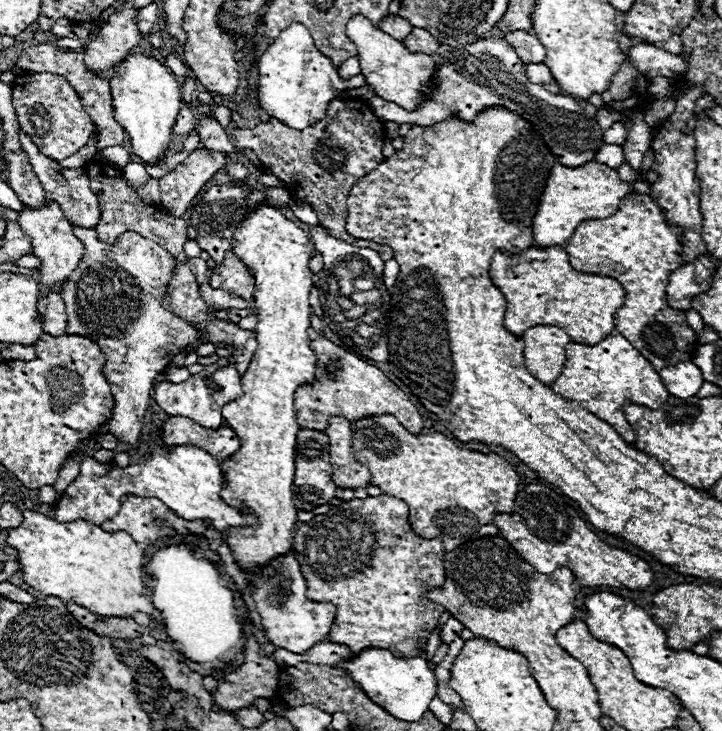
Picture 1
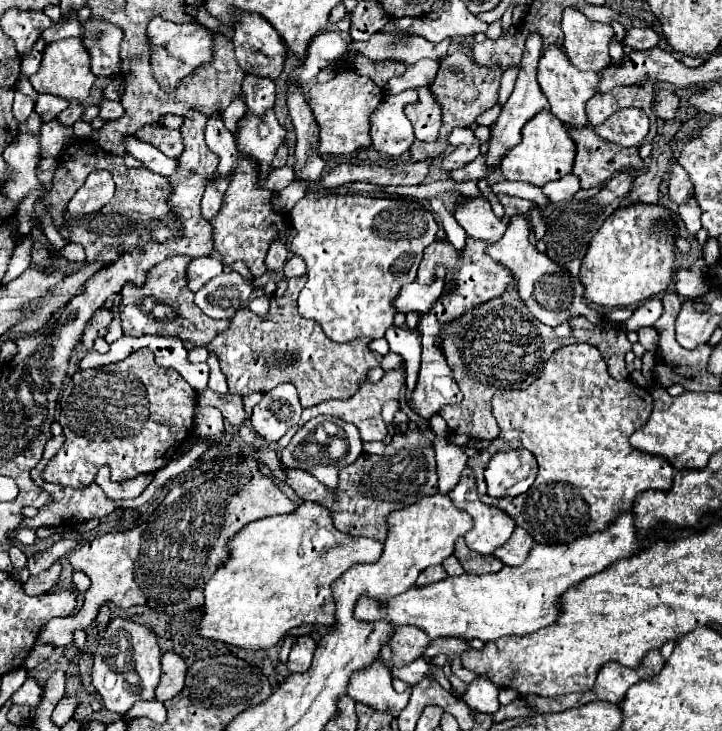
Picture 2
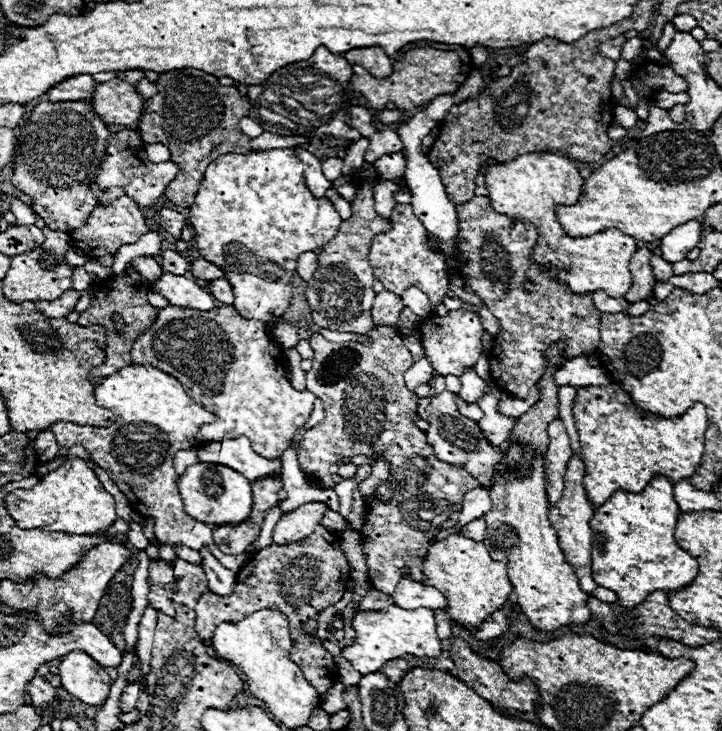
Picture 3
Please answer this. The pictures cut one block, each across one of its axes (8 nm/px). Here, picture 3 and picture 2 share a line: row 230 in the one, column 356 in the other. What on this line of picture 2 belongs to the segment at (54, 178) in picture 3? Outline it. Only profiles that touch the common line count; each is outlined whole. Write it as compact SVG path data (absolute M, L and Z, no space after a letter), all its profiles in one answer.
M358 56L356 62L350 62L350 64L344 64L344 68L358 68L358 74L362 76L368 76L370 80L374 80L376 86L384 88L386 82L394 76L402 76L406 66L400 64L400 62L370 62L366 60L364 56Z

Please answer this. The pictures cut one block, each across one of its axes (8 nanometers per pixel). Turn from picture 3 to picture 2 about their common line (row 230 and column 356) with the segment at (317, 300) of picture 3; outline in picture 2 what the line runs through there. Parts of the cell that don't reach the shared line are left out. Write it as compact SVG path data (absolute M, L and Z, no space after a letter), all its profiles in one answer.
M306 276L290 278L284 296L270 298L270 310L266 316L256 316L250 308L238 310L232 316L230 328L220 332L208 344L208 350L218 356L232 394L264 394L282 382L290 382L298 390L302 408L308 408L326 400L350 398L356 386L366 380L368 370L380 366L382 356L368 348L372 342L370 338L338 344L322 332L318 322L298 316L296 298L302 290L302 280L306 280Z

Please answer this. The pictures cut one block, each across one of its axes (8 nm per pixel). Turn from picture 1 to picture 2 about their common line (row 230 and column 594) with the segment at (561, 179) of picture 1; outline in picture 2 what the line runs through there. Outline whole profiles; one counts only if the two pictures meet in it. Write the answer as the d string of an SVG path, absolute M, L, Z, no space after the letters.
M626 512L606 530L574 540L572 544L534 544L530 556L520 566L502 566L502 570L494 574L460 574L428 586L412 586L406 594L400 594L398 600L390 598L384 600L384 604L378 598L360 597L354 617L367 622L388 620L390 624L394 622L394 626L416 626L424 630L430 640L478 638L482 642L490 642L508 634L526 636L550 626L558 618L558 598L566 592L566 588L602 572L620 558L638 554L638 550L646 544L646 540L638 540L634 516Z

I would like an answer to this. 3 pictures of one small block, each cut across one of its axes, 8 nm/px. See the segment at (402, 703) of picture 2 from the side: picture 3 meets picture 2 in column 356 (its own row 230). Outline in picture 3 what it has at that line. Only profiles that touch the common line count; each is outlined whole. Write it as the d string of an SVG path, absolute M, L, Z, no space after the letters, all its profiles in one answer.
M702 220L696 222L686 222L684 226L676 226L676 230L668 232L660 240L660 250L662 258L666 262L680 262L686 258L686 254L698 246L702 234Z

